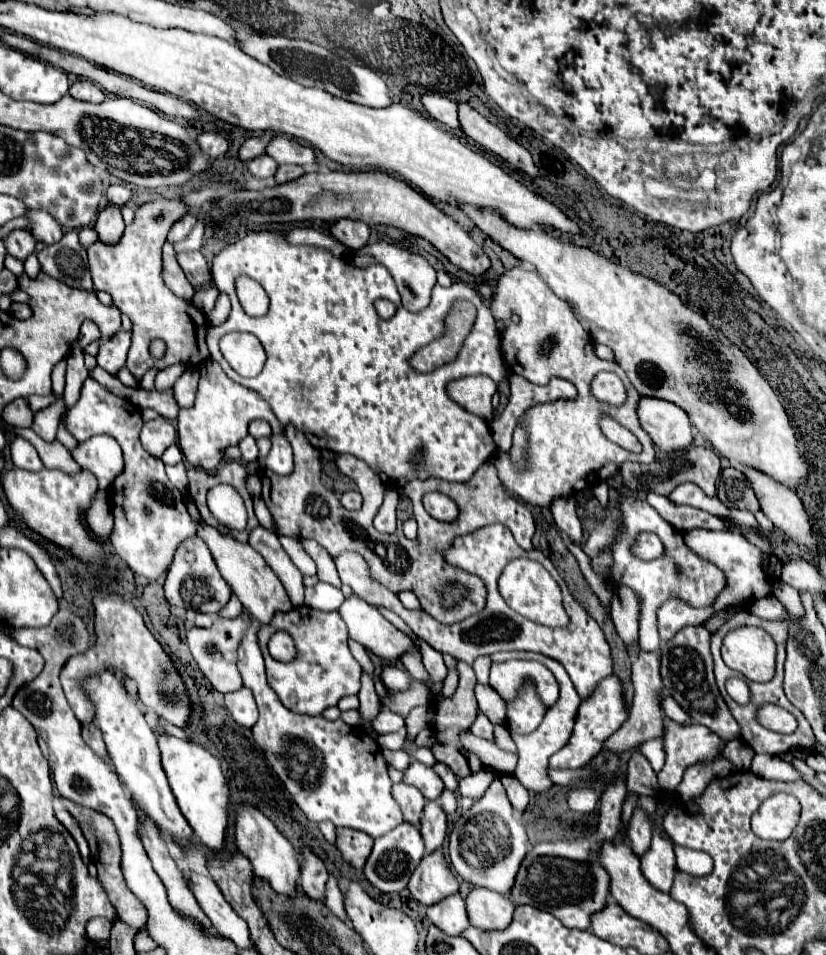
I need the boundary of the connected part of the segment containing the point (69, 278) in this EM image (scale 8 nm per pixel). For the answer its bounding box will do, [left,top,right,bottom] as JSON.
[37,231,93,289]

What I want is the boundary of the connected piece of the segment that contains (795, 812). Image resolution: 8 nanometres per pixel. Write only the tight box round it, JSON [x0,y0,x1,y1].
[751,793,801,839]

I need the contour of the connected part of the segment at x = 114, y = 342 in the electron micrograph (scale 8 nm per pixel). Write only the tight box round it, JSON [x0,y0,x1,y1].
[97,331,131,375]

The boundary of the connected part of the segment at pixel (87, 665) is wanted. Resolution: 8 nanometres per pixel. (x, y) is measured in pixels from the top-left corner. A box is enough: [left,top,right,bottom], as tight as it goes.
[60,589,193,729]

